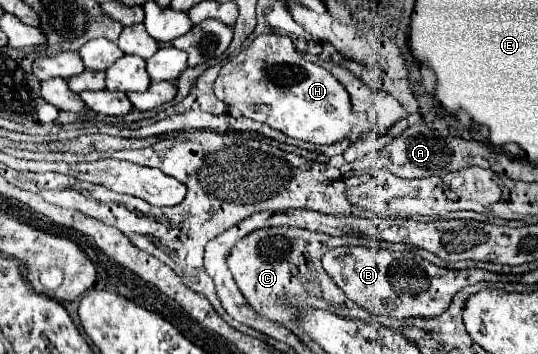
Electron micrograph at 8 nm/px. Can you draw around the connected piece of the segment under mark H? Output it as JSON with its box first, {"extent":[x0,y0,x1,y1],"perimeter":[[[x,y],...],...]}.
{"extent":[212,35,356,145],"perimeter":[[[256,35],[236,59],[220,69],[212,91],[220,101],[236,107],[244,117],[316,145],[342,141],[356,125],[356,113],[352,111],[346,89],[330,71],[306,61],[292,39],[284,35]]]}

